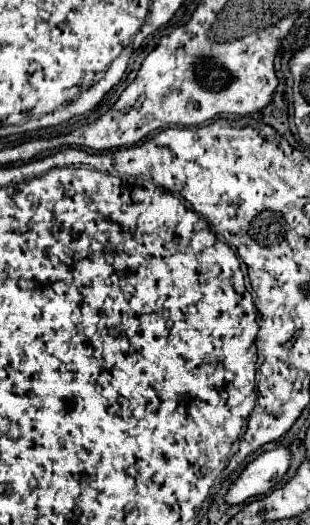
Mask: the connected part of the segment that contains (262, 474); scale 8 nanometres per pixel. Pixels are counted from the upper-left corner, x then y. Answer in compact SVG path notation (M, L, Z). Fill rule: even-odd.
M276 447L272 451L262 453L260 457L246 465L242 475L234 481L234 485L226 493L226 501L234 505L246 503L248 499L258 495L266 495L268 491L272 491L272 487L276 487L282 481L290 463L292 453L288 447Z

